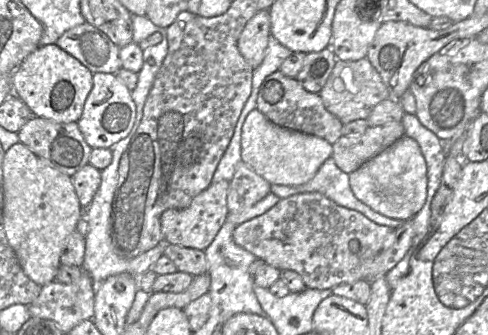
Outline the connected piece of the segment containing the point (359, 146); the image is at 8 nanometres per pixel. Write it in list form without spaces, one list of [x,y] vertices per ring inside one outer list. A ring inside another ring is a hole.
[[[401,121],[369,126],[360,135],[342,135],[332,145],[332,158],[340,170],[350,174],[403,136]]]

